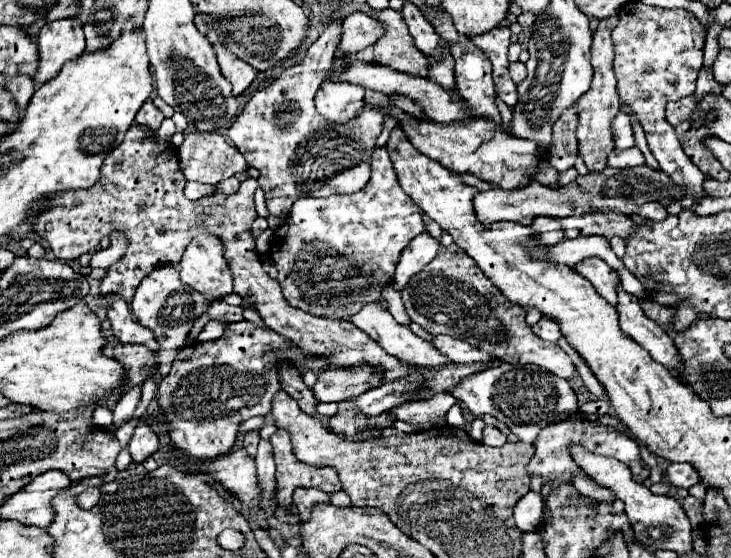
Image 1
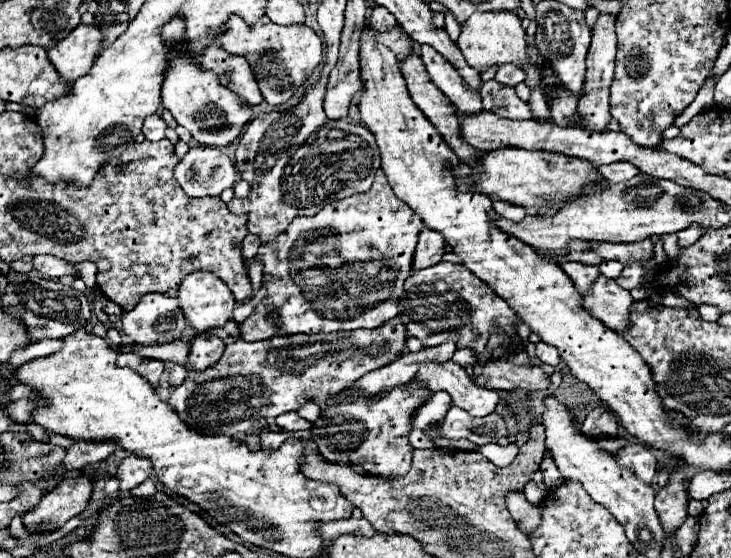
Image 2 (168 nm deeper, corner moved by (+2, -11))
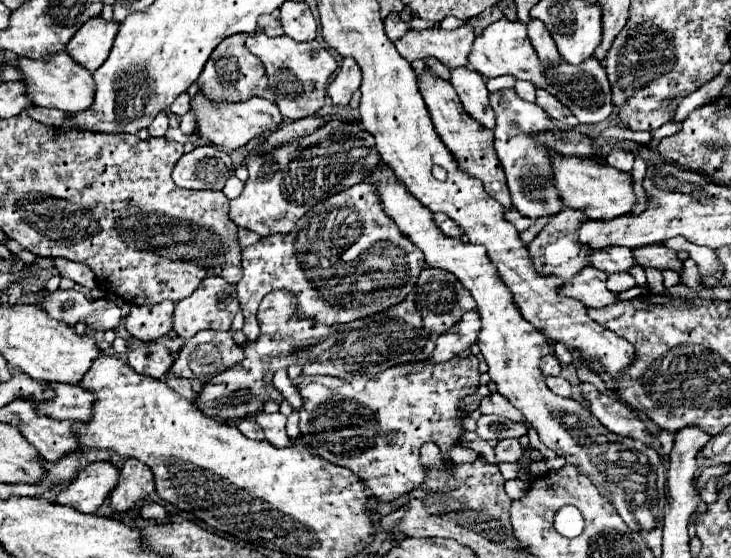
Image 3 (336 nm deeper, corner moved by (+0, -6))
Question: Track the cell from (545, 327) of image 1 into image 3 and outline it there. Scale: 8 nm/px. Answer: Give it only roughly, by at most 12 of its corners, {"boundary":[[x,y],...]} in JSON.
{"boundary":[[556,356],[544,358],[540,370],[546,376],[558,376],[560,368]]}

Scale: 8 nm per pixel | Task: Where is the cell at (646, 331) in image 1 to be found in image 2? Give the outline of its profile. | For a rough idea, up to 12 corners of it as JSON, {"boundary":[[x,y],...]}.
{"boundary":[[598,277],[582,305],[616,333],[630,327],[630,291]]}

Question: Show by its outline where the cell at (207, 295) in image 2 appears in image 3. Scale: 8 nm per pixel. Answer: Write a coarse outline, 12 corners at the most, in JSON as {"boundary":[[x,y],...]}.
{"boundary":[[204,278],[176,304],[172,330],[230,330],[238,298],[224,278]]}

